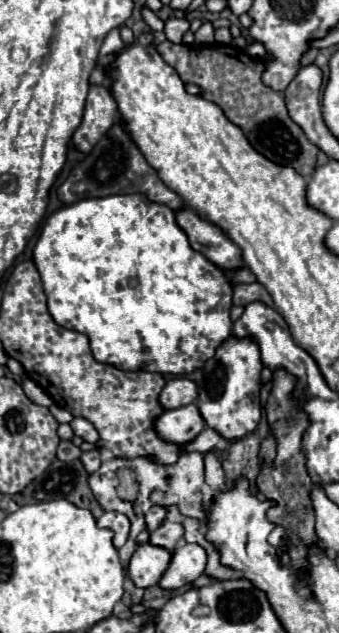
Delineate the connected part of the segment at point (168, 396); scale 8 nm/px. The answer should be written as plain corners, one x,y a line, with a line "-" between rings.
169,379
159,395
159,403
163,409
177,409
193,403
197,399
197,387
189,379

